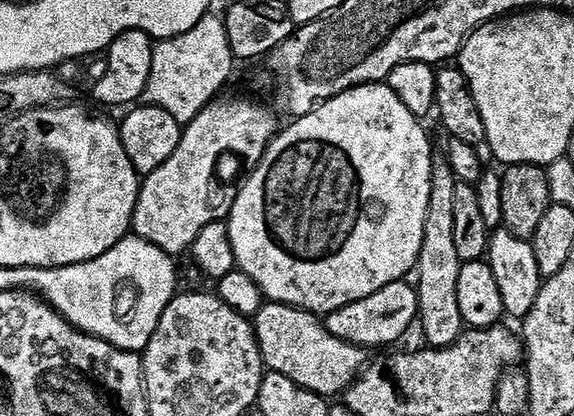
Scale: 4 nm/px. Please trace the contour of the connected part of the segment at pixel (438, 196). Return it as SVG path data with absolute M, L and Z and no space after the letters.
M433 180L432 194L430 195L430 207L426 211L426 231L422 239L422 251L416 260L415 276L420 276L414 281L414 288L420 300L420 315L418 329L424 332L424 337L433 349L449 349L459 341L460 336L466 331L462 310L458 308L458 275L460 274L461 261L458 259L458 251L454 244L454 199L456 198L455 180Z

